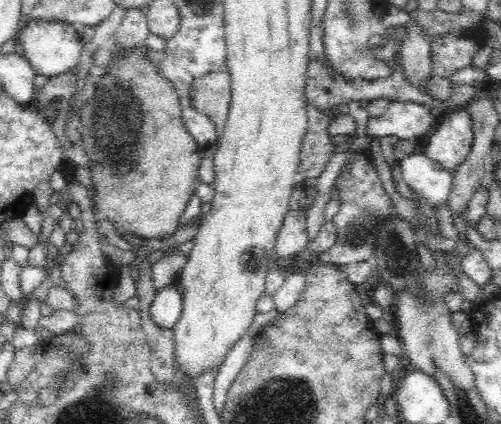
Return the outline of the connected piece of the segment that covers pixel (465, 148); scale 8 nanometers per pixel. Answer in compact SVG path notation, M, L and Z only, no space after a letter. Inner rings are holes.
M462 107L444 116L426 146L425 156L454 172L470 154L473 140L472 117Z

